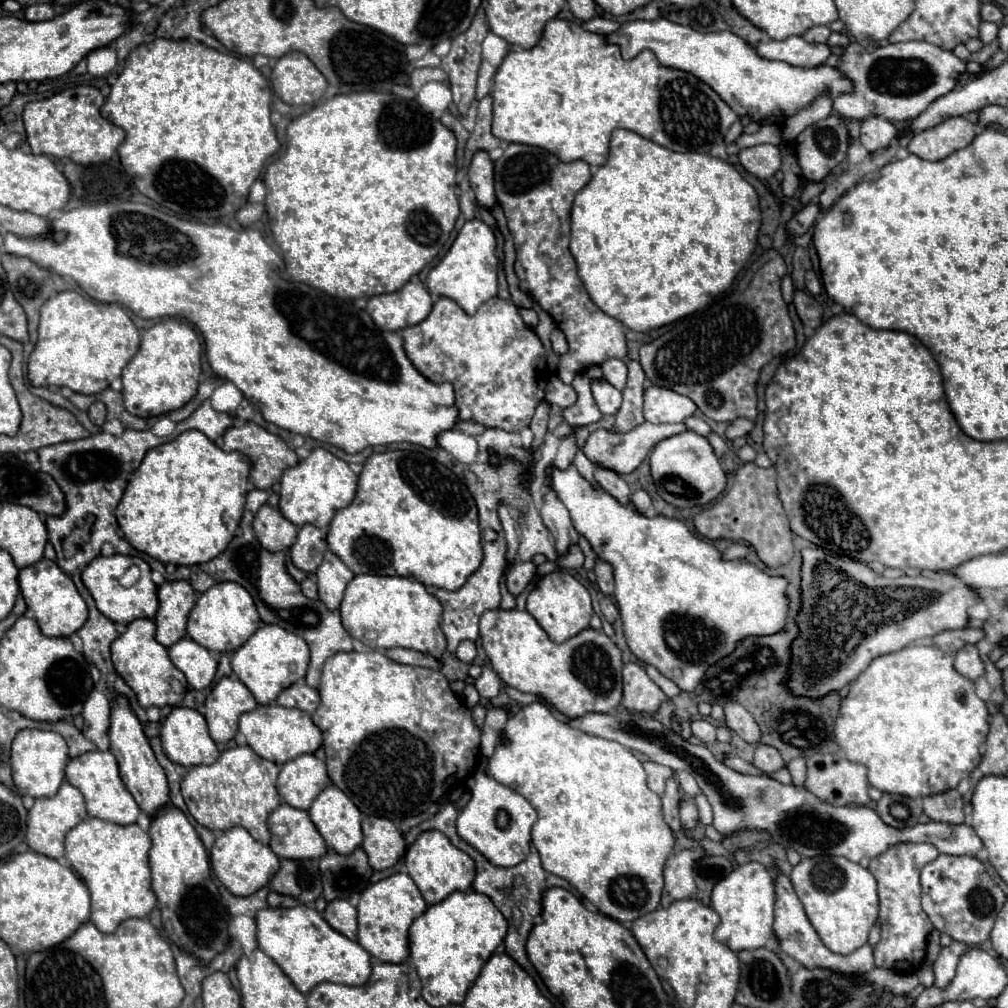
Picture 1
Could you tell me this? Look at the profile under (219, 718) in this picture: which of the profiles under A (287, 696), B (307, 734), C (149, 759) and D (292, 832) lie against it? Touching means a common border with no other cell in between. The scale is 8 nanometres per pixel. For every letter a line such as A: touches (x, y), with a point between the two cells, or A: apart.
A: apart
B: touches (242, 714)
C: apart
D: apart

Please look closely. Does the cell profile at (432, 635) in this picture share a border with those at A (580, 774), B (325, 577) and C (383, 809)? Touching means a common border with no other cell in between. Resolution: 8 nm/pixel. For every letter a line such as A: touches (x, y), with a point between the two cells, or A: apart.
A: apart
B: touches (344, 592)
C: touches (375, 649)

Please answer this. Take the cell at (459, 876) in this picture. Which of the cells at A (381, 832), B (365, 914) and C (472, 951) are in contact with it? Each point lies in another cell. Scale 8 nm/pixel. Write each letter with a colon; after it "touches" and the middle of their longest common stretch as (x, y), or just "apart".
A: touches (404, 851)
B: touches (416, 886)
C: touches (448, 895)

